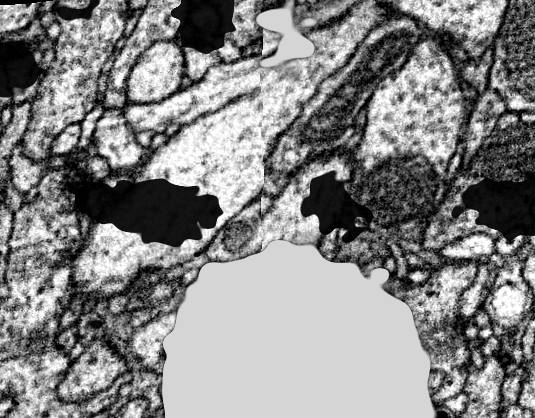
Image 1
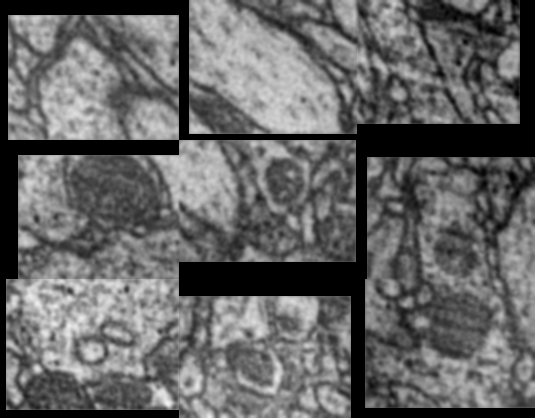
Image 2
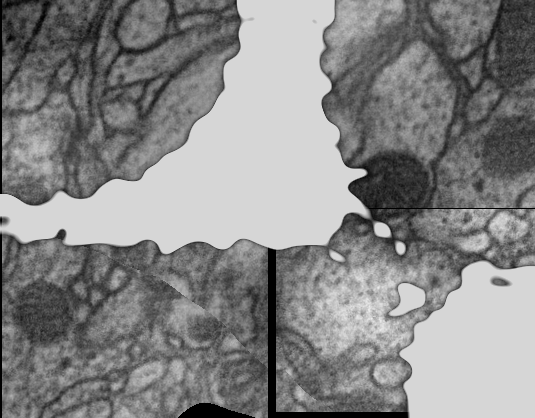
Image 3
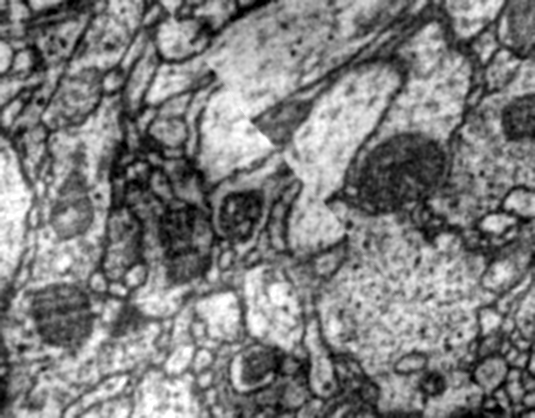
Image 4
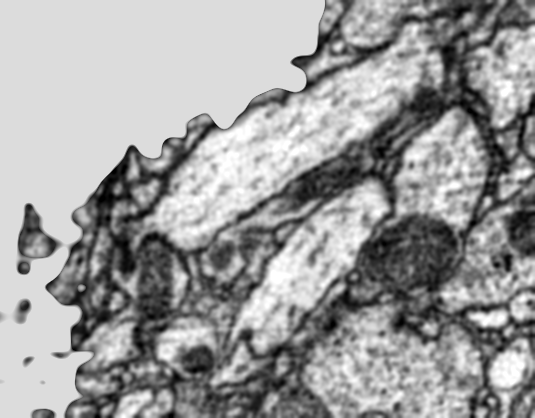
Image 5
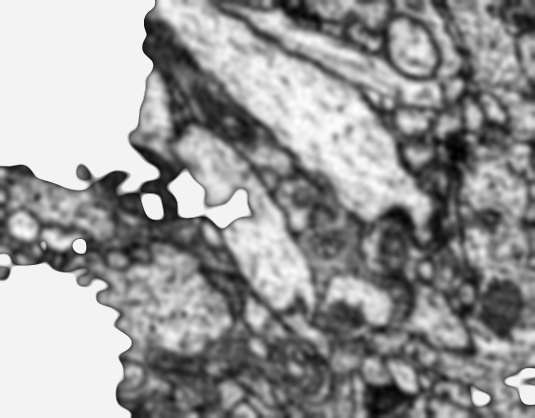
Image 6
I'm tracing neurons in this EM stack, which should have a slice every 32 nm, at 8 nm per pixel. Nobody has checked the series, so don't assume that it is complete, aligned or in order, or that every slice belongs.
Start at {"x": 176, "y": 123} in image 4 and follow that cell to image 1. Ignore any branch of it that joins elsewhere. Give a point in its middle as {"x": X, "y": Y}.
{"x": 117, "y": 144}

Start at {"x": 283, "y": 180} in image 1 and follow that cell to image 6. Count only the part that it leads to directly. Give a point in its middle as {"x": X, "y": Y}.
{"x": 271, "y": 180}

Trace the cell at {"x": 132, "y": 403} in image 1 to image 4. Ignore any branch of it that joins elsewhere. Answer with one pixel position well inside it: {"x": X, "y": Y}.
{"x": 179, "y": 361}

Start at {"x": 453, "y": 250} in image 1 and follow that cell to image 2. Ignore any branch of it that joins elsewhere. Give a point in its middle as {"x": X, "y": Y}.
{"x": 23, "y": 240}

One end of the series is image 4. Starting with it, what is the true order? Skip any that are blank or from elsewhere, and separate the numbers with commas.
4, 2, 3, 5, 6, 1

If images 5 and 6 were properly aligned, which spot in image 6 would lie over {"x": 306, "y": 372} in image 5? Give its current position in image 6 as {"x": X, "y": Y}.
{"x": 232, "y": 318}

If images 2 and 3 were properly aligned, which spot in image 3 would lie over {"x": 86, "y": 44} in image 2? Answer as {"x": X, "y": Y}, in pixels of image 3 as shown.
{"x": 412, "y": 49}

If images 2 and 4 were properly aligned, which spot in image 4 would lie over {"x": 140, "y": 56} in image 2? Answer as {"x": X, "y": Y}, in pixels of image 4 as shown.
{"x": 371, "y": 37}

